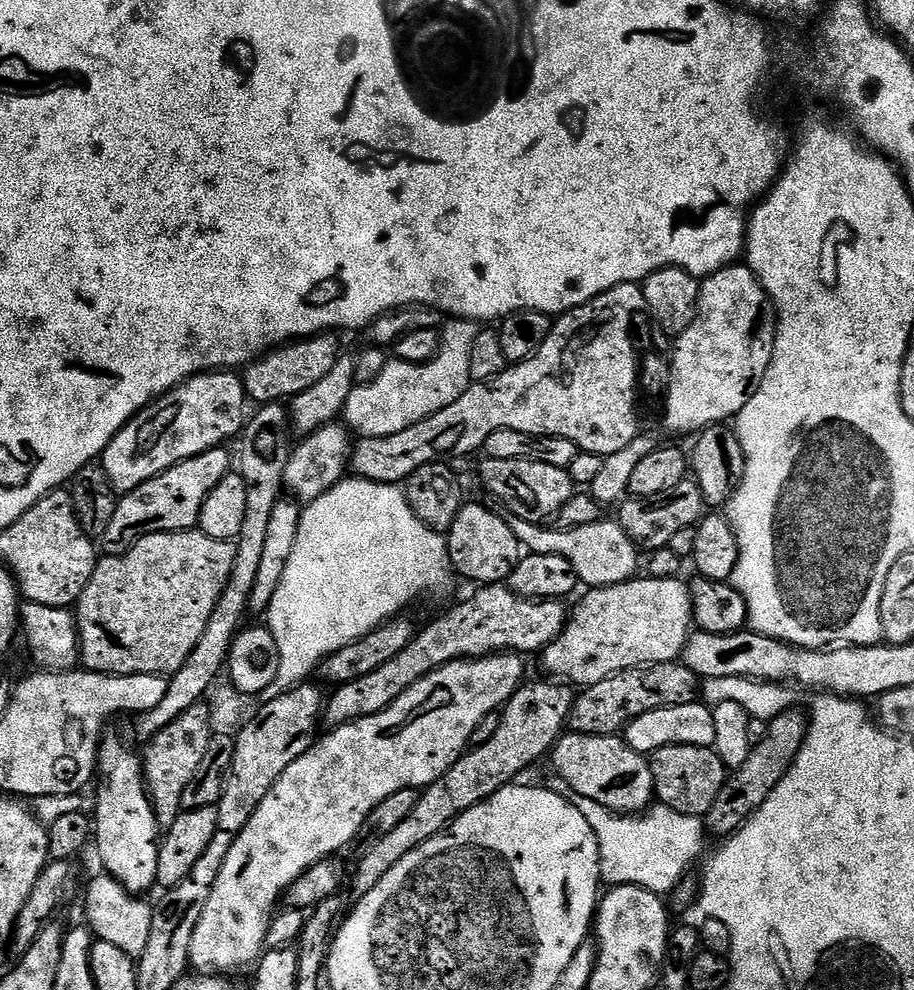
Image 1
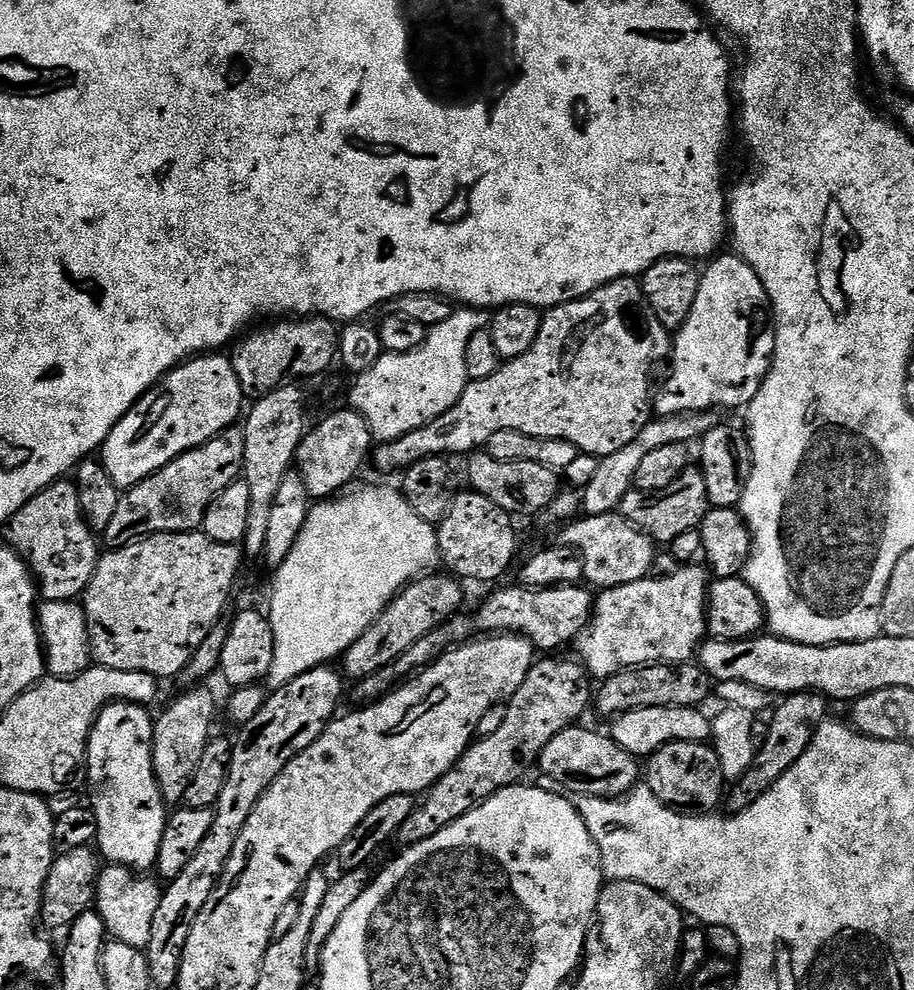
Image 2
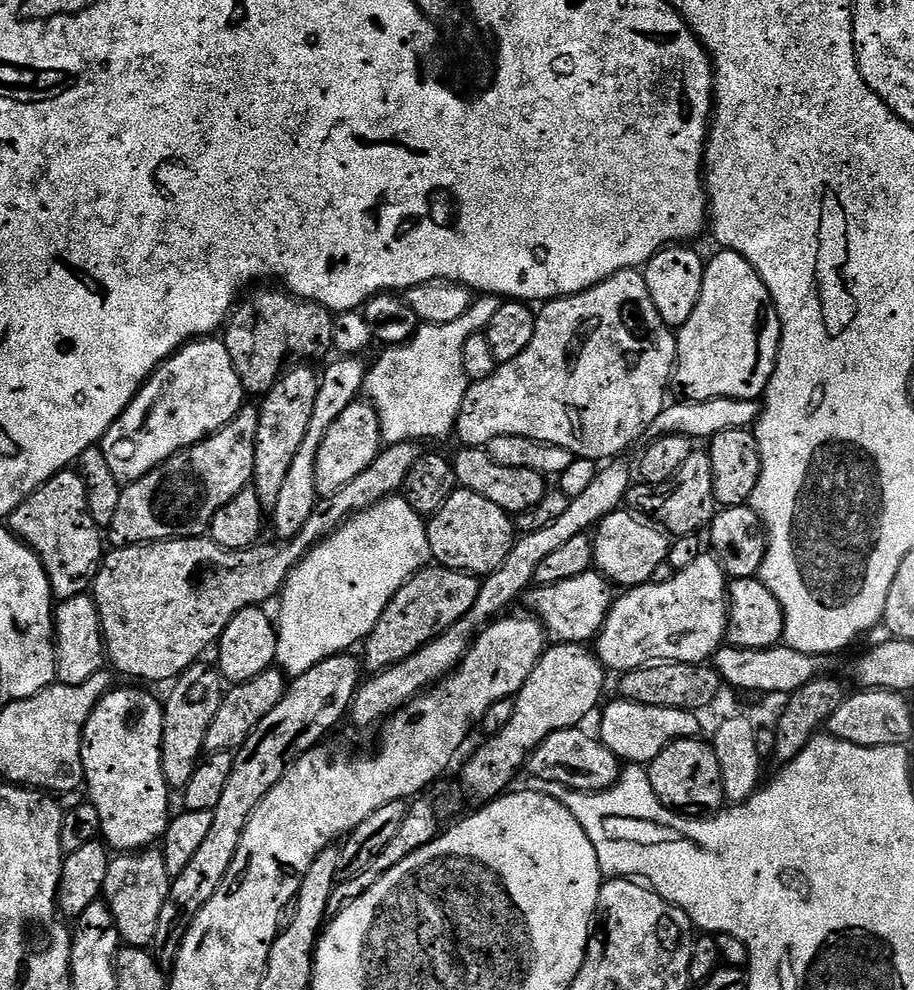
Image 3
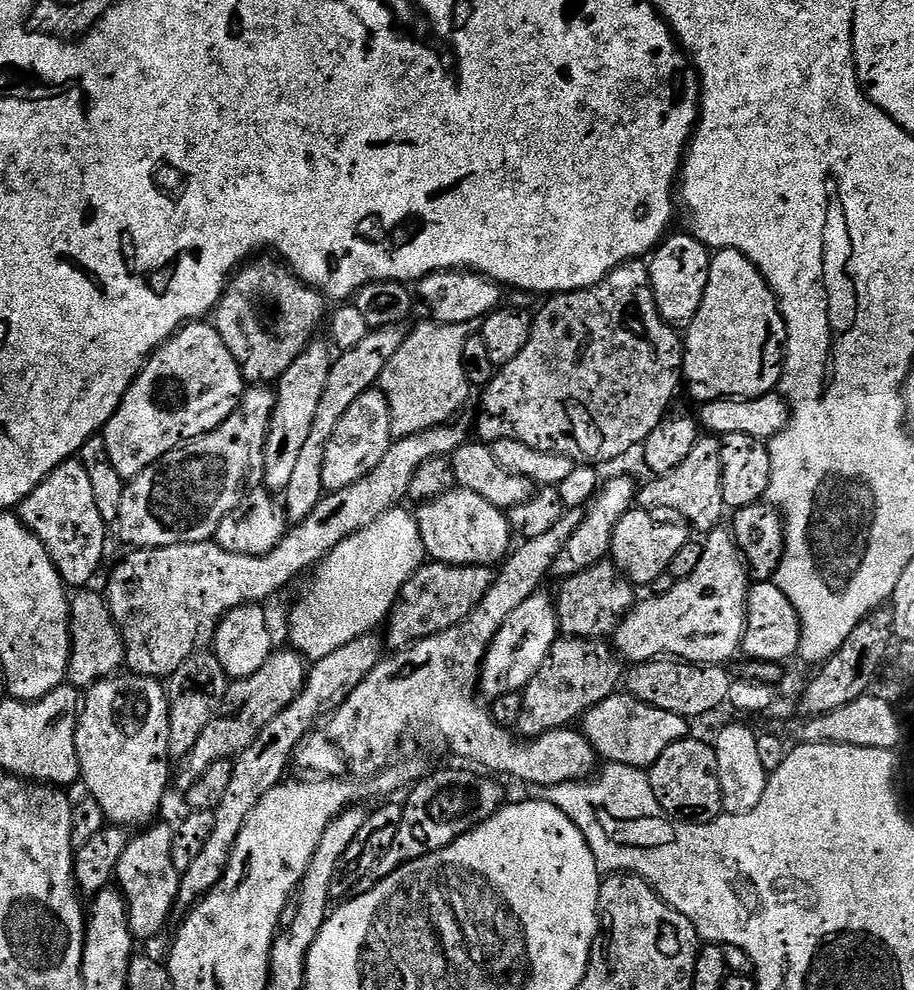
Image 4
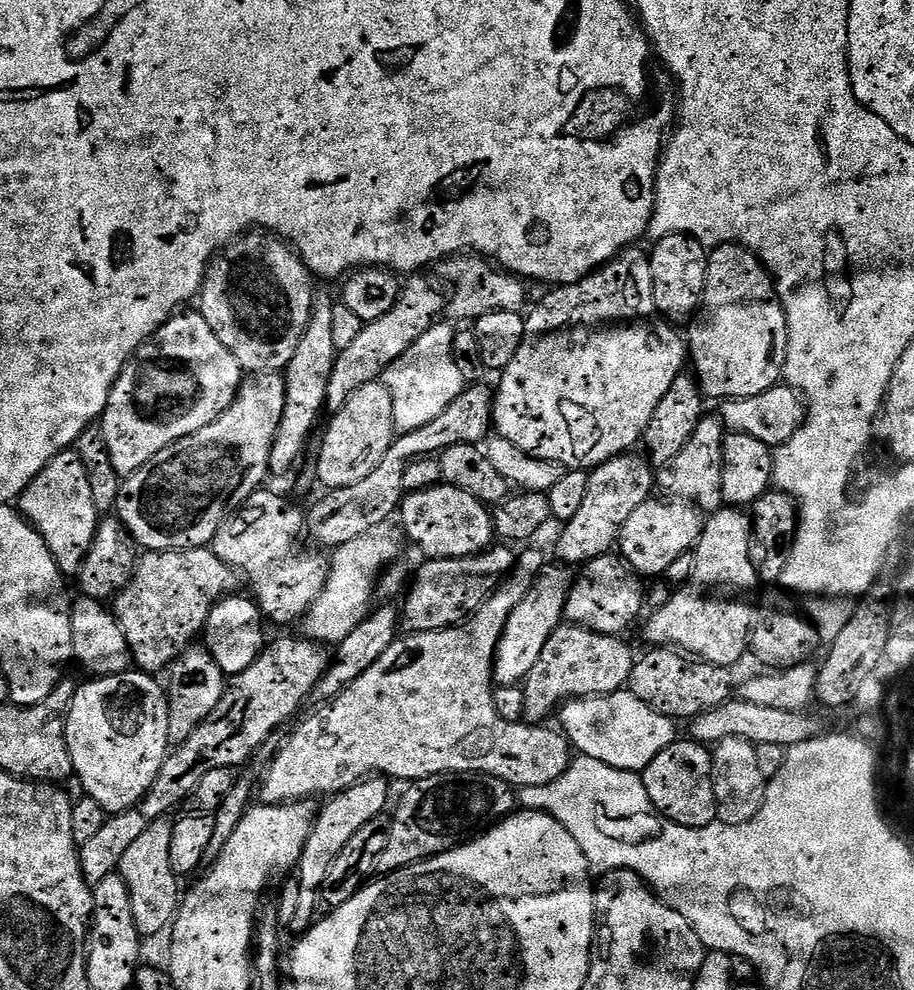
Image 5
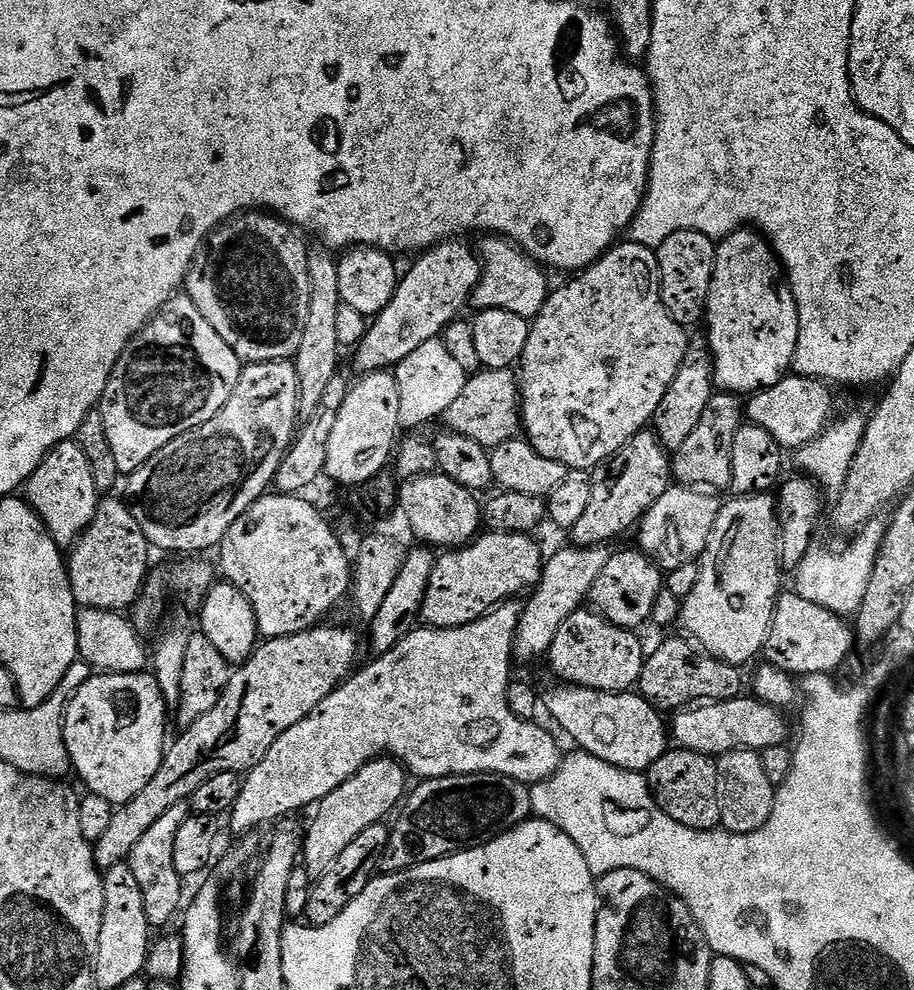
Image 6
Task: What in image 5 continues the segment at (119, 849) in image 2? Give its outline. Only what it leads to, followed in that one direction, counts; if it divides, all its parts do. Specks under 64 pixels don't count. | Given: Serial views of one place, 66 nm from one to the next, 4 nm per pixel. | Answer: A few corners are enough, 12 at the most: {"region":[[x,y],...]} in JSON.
{"region":[[129,670],[77,687],[75,779],[109,814],[168,757],[168,697]]}

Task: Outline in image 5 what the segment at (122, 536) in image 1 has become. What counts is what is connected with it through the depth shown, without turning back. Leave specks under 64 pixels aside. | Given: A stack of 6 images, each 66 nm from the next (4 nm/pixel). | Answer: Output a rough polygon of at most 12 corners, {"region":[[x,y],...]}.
{"region":[[249,375],[210,426],[123,477],[141,549],[211,545],[269,479],[286,410]]}

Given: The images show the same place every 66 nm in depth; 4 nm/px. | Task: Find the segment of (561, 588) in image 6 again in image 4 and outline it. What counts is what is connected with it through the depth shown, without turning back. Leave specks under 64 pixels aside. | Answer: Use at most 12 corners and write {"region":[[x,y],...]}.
{"region":[[541,590],[502,622],[480,666],[488,698],[520,692],[558,638]]}

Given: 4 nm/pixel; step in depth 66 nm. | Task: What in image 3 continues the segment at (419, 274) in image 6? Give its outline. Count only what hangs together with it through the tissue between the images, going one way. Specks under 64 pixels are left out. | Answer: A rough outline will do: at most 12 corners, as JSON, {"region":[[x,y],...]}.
{"region":[[336,358],[270,514],[277,541],[316,512],[314,466],[330,426],[361,399],[369,365]]}

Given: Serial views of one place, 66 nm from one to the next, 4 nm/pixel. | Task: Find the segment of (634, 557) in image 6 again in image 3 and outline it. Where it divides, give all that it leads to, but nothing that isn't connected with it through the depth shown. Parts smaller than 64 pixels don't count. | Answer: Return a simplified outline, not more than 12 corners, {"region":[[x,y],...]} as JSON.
{"region":[[593,570],[533,586],[522,604],[557,644],[595,641],[614,586]]}

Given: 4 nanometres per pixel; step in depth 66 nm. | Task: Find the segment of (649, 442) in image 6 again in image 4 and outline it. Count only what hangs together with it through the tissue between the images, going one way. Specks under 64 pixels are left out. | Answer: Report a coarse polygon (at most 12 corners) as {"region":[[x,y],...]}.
{"region":[[601,483],[584,521],[554,558],[568,580],[609,559],[614,526],[632,511],[638,484]]}

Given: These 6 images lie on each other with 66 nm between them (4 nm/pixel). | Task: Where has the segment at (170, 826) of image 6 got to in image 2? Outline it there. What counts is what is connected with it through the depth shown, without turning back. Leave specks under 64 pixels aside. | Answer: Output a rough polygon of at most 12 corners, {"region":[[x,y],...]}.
{"region":[[120,864],[101,867],[94,911],[109,937],[150,942],[161,885]]}

